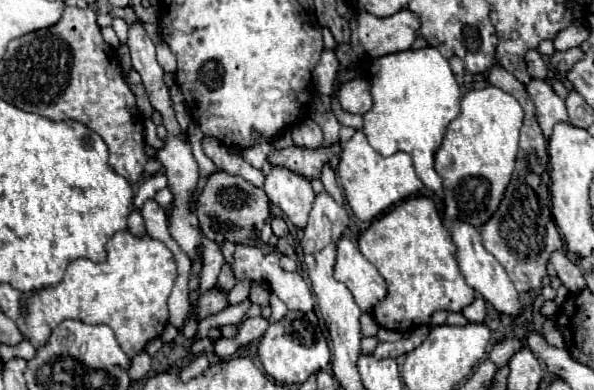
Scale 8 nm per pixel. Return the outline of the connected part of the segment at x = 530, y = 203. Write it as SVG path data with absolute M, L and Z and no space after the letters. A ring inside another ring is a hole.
M493 66L487 74L489 84L509 92L517 98L525 112L521 138L519 138L519 156L517 166L513 170L513 178L507 186L507 192L501 200L499 210L493 214L493 218L483 224L481 228L481 242L489 254L497 258L497 262L505 268L507 276L515 284L517 292L527 292L529 288L541 286L541 280L545 278L545 268L549 262L551 252L559 250L563 246L561 236L557 228L553 226L551 218L551 200L549 200L549 154L547 154L547 140L537 124L535 116L535 104L527 94L527 88L503 66Z

